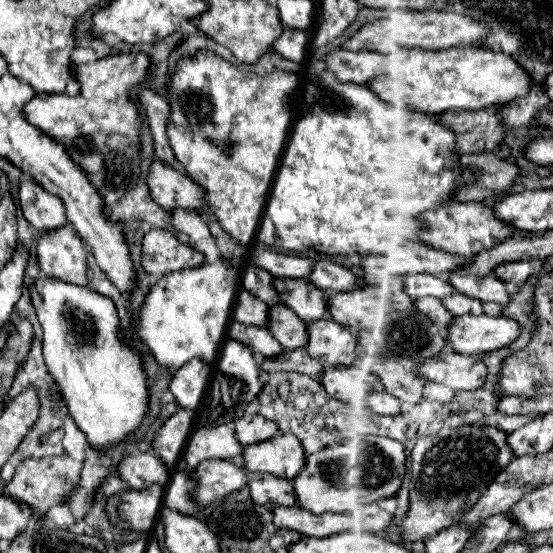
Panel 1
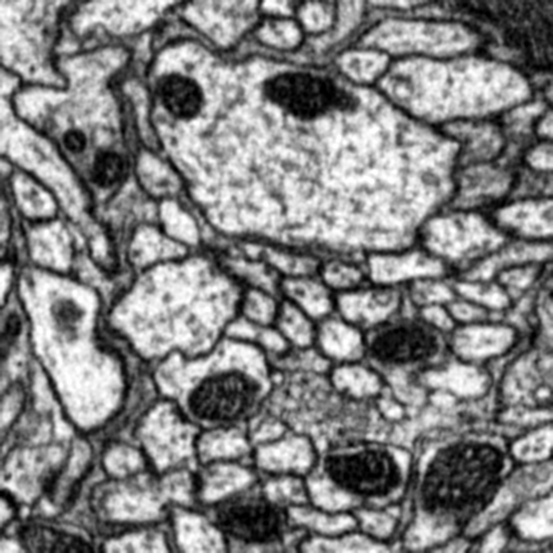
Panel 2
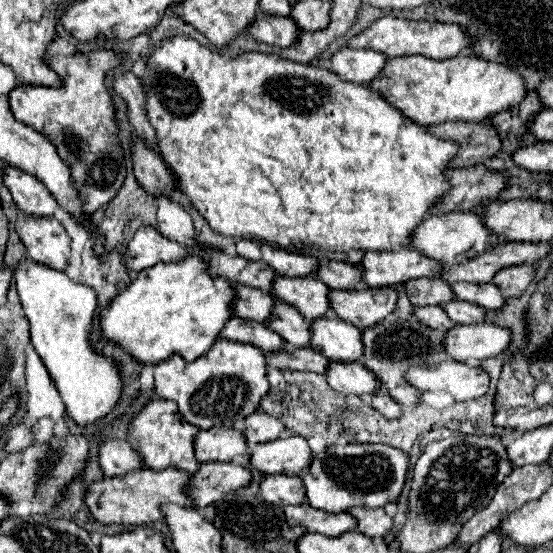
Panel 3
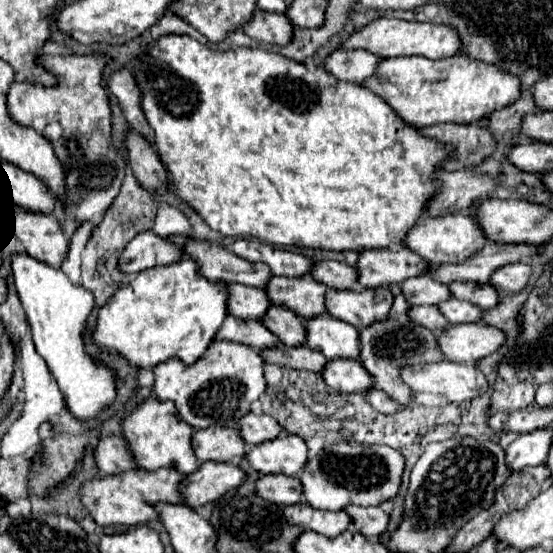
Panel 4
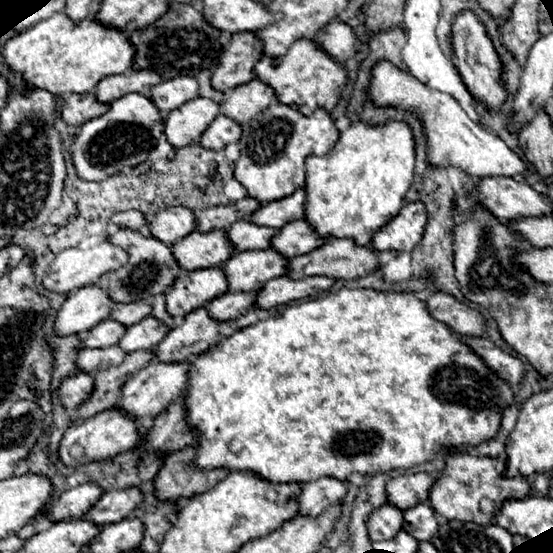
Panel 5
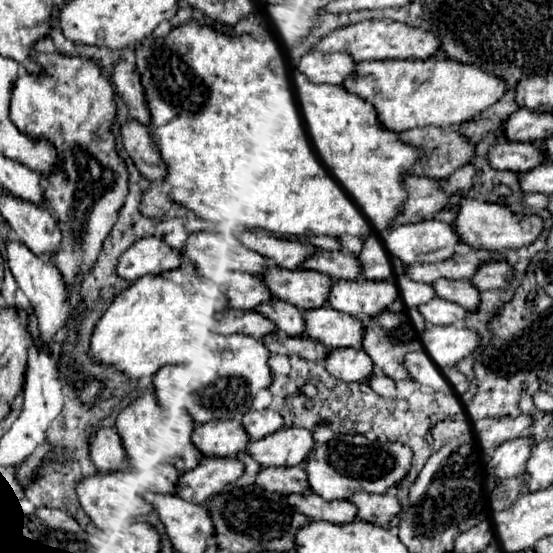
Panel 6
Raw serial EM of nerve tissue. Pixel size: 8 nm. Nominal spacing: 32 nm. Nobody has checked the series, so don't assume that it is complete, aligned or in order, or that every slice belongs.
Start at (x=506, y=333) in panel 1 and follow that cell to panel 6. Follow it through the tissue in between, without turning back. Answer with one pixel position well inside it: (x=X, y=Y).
(x=440, y=345)

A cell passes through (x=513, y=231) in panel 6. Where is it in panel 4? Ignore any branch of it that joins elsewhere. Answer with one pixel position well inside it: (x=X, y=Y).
(x=504, y=222)

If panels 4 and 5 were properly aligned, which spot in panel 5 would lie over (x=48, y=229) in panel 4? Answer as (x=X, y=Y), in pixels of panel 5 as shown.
(x=499, y=206)

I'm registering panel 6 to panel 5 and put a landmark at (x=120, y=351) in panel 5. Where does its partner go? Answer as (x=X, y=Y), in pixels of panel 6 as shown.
(x=439, y=290)

